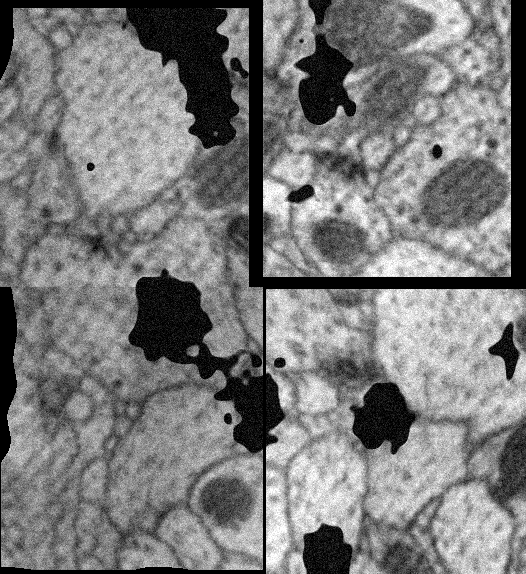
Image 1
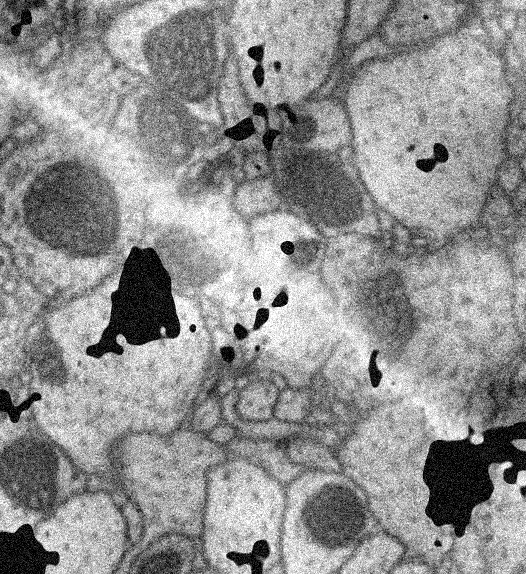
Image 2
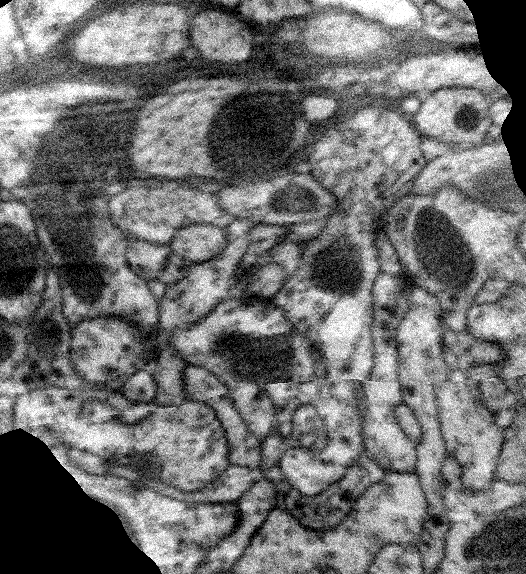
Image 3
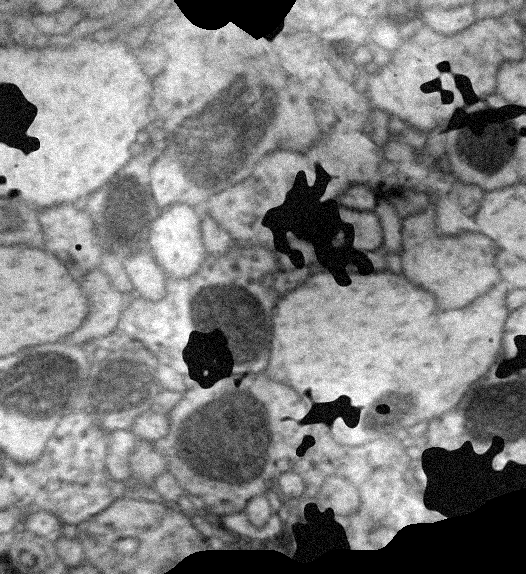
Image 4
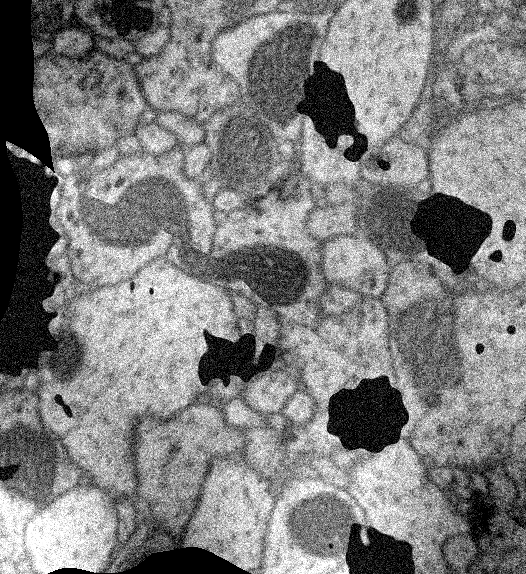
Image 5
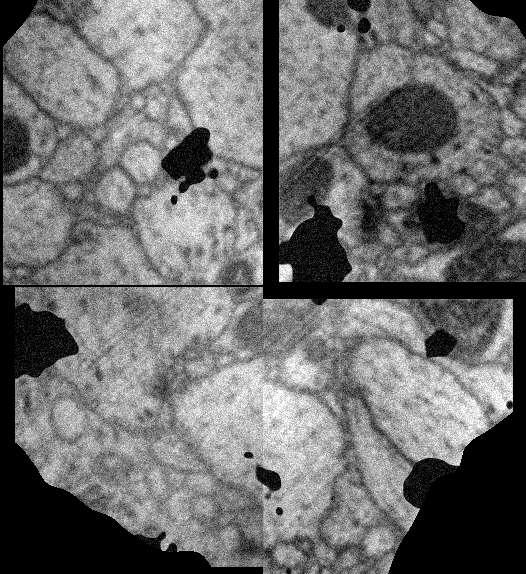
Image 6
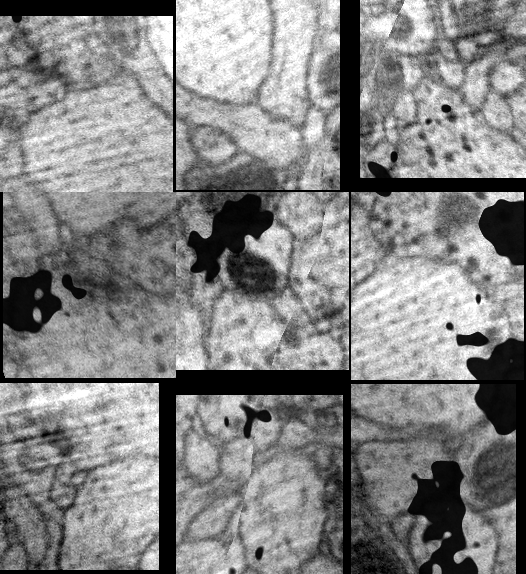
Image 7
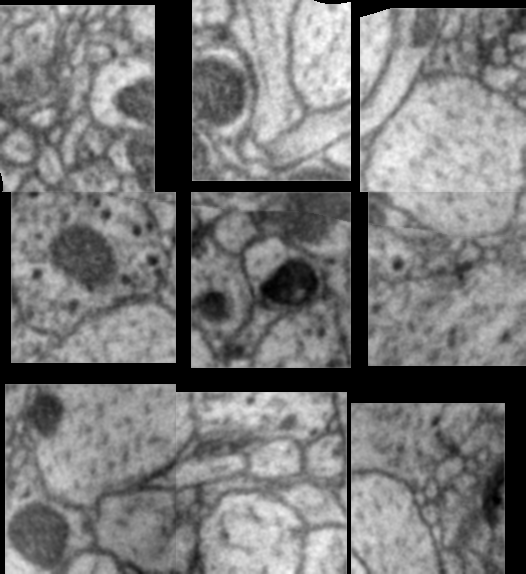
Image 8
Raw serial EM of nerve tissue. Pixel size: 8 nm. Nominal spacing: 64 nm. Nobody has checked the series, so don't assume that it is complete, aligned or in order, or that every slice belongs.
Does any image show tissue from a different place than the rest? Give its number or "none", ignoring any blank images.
3

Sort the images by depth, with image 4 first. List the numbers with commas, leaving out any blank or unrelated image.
4, 5, 2, 6, 1, 8, 7

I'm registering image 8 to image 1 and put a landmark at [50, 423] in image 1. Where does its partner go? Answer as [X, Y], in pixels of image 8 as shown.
[488, 509]

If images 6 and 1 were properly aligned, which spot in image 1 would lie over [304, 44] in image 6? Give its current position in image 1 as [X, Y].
[489, 337]

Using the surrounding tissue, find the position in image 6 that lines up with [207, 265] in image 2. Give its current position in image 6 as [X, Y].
[283, 192]

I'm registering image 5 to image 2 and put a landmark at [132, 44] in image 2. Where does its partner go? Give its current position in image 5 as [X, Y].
[231, 52]

